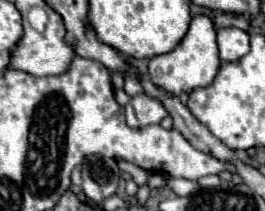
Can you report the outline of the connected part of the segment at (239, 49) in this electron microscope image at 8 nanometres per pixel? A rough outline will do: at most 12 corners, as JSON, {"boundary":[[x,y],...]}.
{"boundary":[[235,27],[219,29],[223,61],[249,53],[249,35]]}

